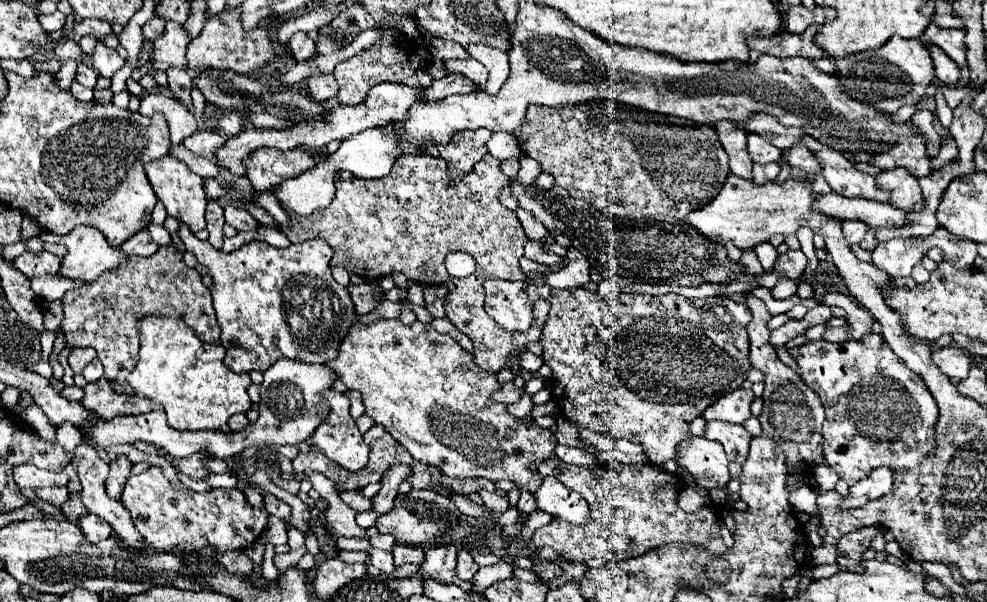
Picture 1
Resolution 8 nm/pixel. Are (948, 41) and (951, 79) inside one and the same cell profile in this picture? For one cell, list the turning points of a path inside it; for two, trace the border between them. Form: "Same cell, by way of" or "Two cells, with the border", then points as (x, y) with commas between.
Two cells, with the border (928, 44), (943, 49), (944, 54), (947, 54), (948, 58), (953, 59), (953, 61), (955, 61), (955, 63), (957, 63), (957, 65), (960, 67)

